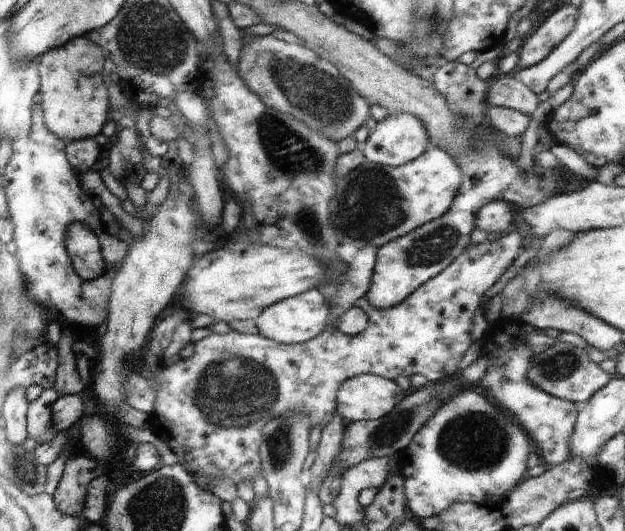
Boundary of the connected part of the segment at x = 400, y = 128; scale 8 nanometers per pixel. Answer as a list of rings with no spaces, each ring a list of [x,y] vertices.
[[[394,113],[379,121],[373,133],[361,144],[365,159],[375,164],[388,167],[400,167],[402,164],[414,161],[424,151],[432,146],[430,135],[422,121],[408,113]]]

